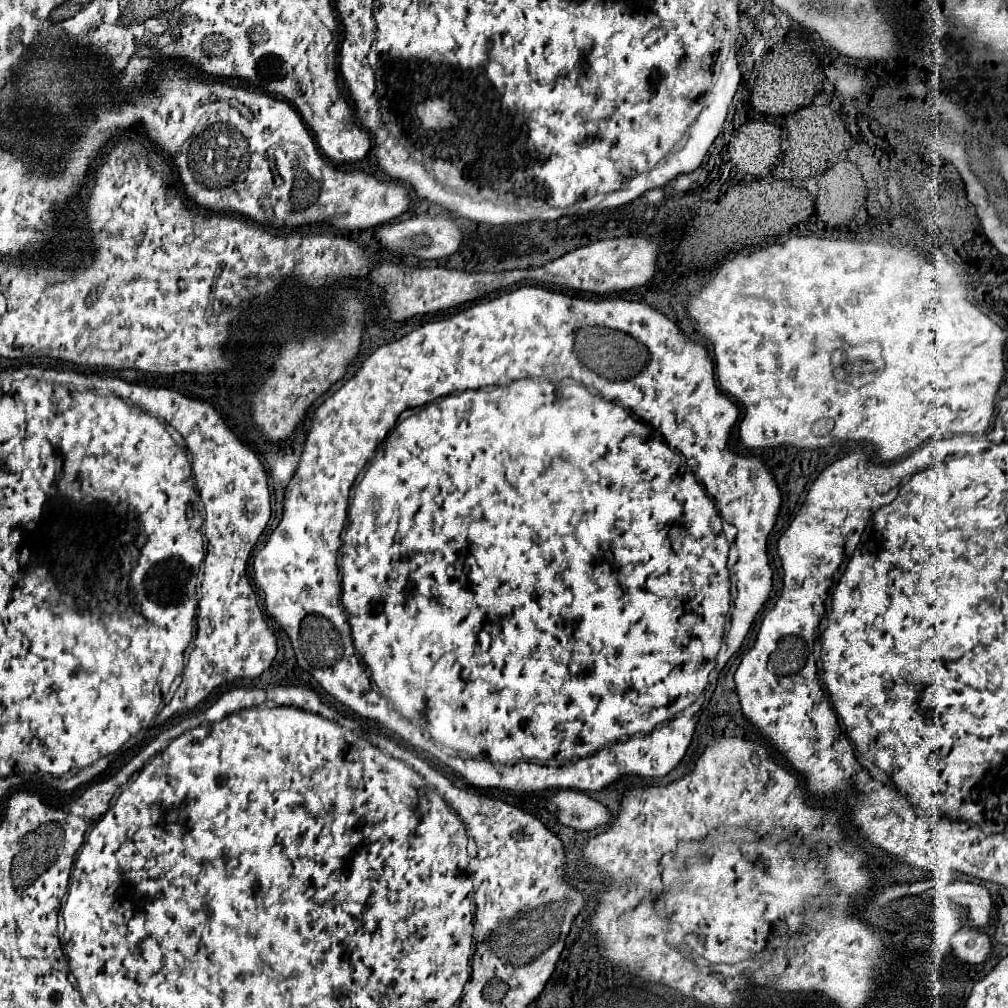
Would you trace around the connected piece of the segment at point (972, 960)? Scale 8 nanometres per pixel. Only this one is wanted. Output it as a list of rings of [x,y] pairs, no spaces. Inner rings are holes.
[[[960,929],[952,937],[952,951],[964,963],[982,965],[992,953],[992,941],[986,933],[980,933],[976,929]]]

